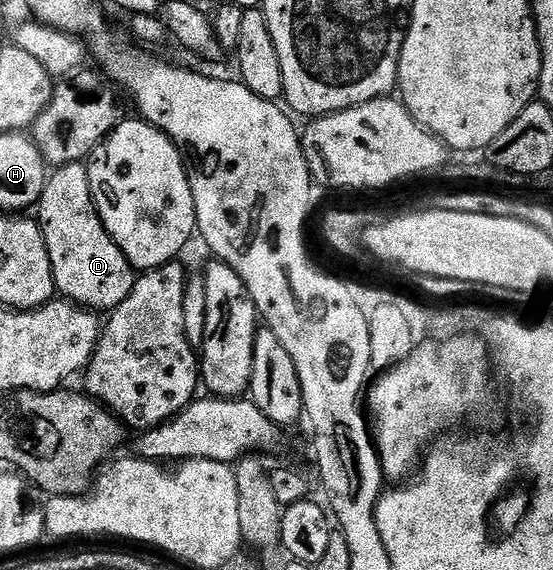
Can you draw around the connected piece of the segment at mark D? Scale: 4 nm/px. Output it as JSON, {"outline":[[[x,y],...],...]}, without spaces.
{"outline":[[[85,164],[63,165],[49,174],[44,195],[36,206],[36,220],[52,259],[55,290],[65,300],[91,311],[113,311],[128,299],[136,270],[128,263],[124,251],[116,247],[96,211]]]}

